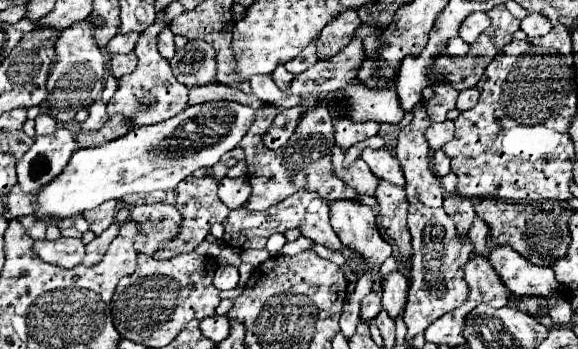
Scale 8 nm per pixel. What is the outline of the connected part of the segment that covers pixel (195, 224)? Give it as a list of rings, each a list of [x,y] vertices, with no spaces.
[[[200,168],[196,170],[191,176],[185,178],[178,184],[171,195],[168,190],[157,190],[147,194],[140,194],[137,200],[137,204],[156,204],[163,203],[175,206],[181,210],[183,214],[183,224],[181,224],[181,230],[179,230],[179,238],[169,242],[165,248],[161,248],[157,254],[152,257],[156,260],[166,260],[171,259],[181,253],[193,252],[203,240],[205,236],[209,234],[209,228],[215,224],[215,222],[221,222],[229,208],[219,200],[218,192],[218,182],[214,179],[212,174],[212,169]]]

